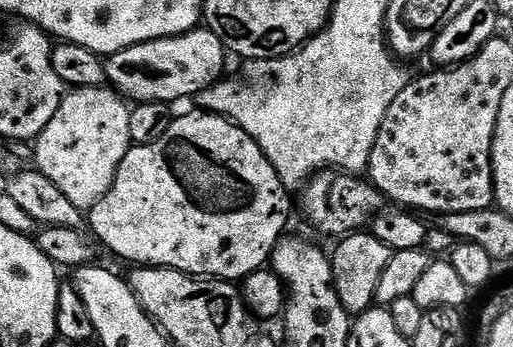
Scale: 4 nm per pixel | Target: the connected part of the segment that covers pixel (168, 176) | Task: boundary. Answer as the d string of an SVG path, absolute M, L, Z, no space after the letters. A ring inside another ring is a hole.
M192 112L193 114L185 114L182 118L174 117L169 123L167 132L163 132L163 136L159 140L155 140L151 144L143 144L142 146L130 145L127 156L123 156L123 164L119 164L119 172L115 172L115 180L111 184L111 188L107 192L107 196L103 196L103 200L99 200L99 204L95 204L93 209L88 211L87 226L88 229L93 229L92 237L102 242L107 249L113 254L118 254L121 258L126 258L127 261L133 262L137 266L166 266L169 270L178 270L184 274L191 274L194 278L203 278L206 280L220 280L223 282L231 282L234 284L240 283L247 275L256 270L262 269L272 259L273 249L277 247L283 235L286 233L285 225L289 222L289 198L290 191L286 190L284 184L279 180L279 176L275 172L275 168L267 160L267 156L263 156L263 152L259 148L259 144L255 140L251 140L251 136L247 136L247 132L243 132L243 128L239 128L235 123L230 122L228 118L222 118L219 114L210 114L208 112Z

